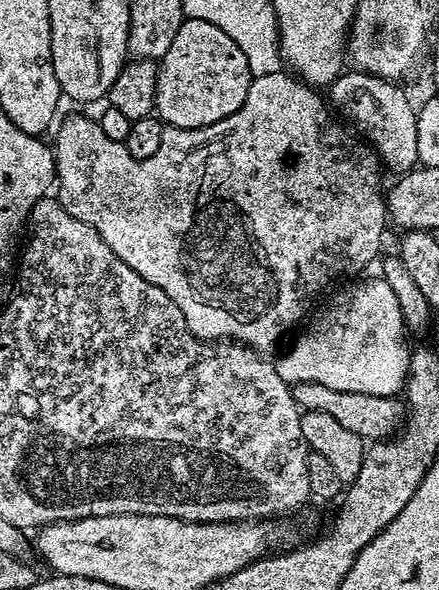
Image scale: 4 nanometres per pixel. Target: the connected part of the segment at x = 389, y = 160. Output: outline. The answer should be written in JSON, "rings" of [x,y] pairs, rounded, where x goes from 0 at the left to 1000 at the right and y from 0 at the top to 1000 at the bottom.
{"rings":[[[804,119],[781,120],[747,149],[754,178],[774,193],[779,190],[793,197],[829,224],[827,232],[845,244],[863,271],[902,295],[941,290],[952,278],[950,188],[913,149],[900,137]]]}

